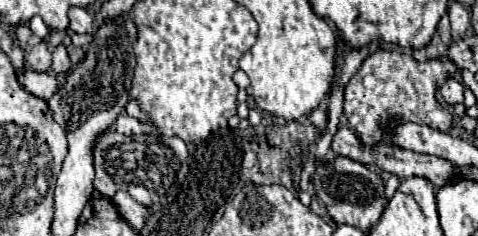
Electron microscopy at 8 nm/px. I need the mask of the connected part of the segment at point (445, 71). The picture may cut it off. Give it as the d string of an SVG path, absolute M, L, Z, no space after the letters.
M379 49L363 61L359 71L345 87L345 117L365 145L375 145L381 141L391 143L387 129L403 121L413 121L431 129L449 131L451 113L441 107L441 103L435 99L435 93L439 85L443 85L455 73L459 73L459 67L451 59L417 63L413 57L407 57L403 53L389 53Z

